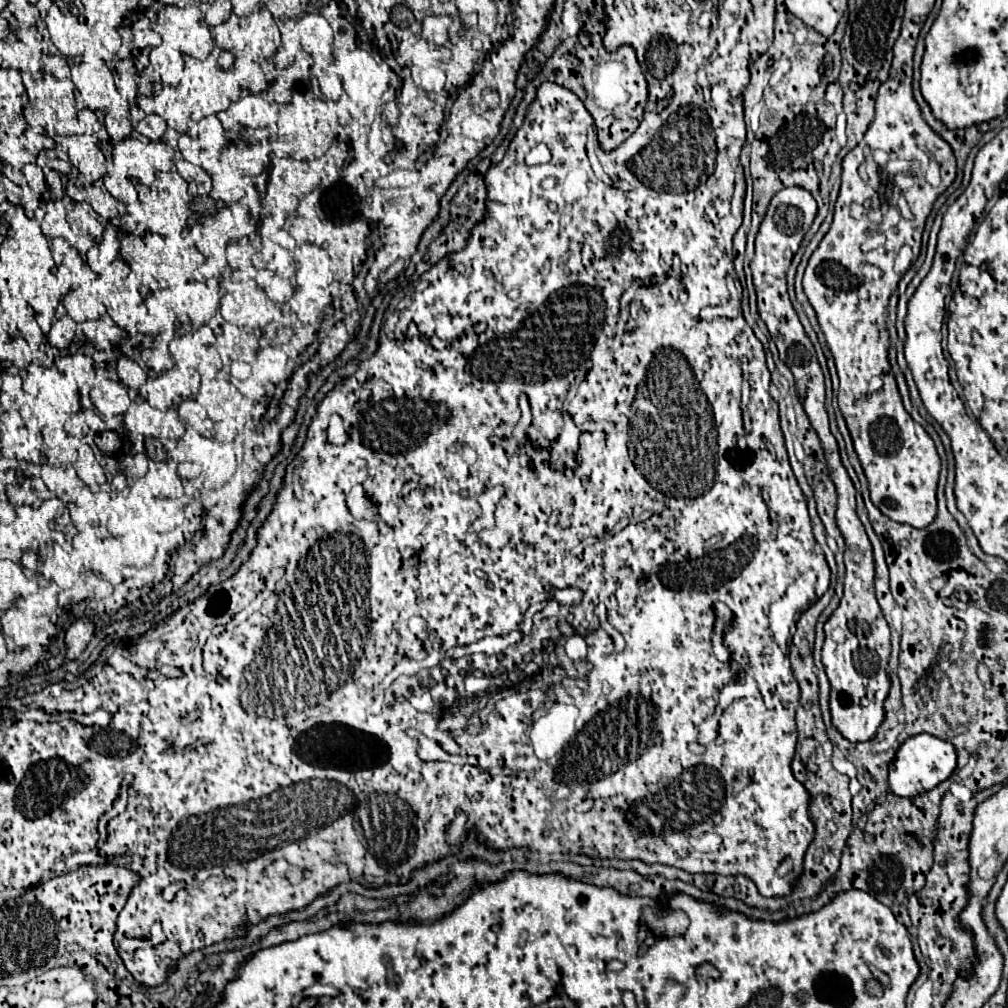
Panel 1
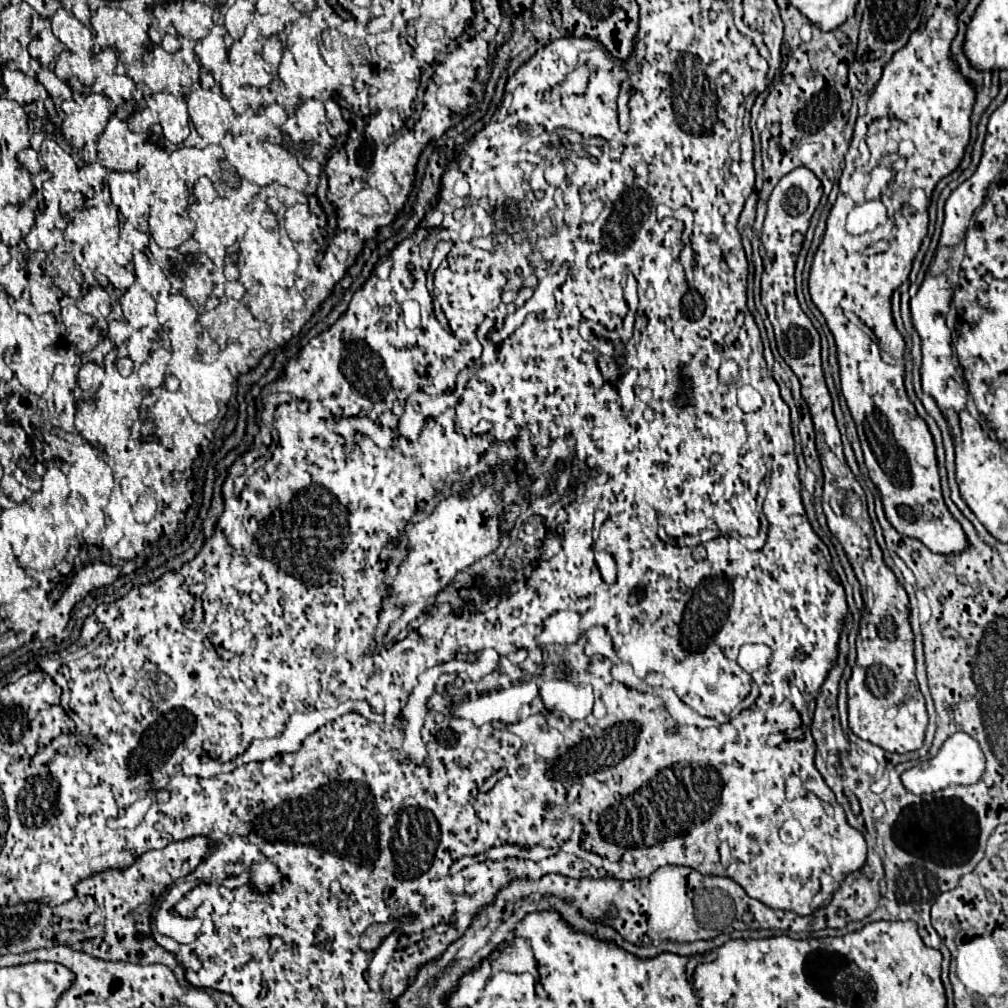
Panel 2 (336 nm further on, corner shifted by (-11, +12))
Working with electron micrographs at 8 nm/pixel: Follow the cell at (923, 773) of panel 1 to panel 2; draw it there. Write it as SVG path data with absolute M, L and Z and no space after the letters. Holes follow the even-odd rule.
M958 732L944 742L938 756L906 770L902 774L902 782L914 794L930 794L930 792L938 792L938 790L952 786L952 784L962 784L962 786L974 784L982 778L982 774L984 774L984 754L982 754L978 742L972 736Z

